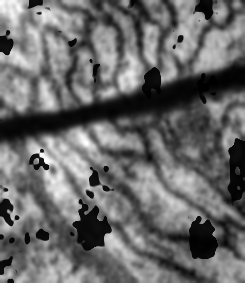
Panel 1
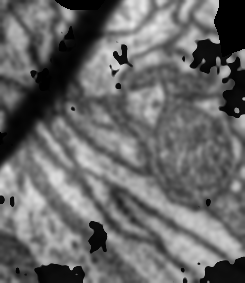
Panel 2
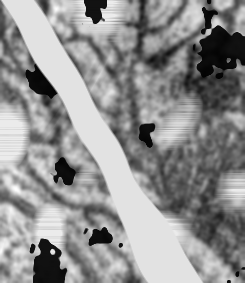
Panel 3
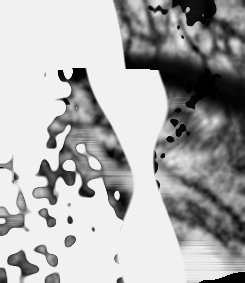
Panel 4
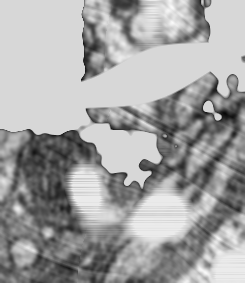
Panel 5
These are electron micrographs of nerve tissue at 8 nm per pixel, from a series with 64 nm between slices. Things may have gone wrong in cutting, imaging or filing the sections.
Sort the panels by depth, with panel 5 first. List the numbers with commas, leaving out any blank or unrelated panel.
5, 3, 2, 4, 1

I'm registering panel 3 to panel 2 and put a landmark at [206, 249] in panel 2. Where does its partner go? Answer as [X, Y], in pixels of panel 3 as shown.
[211, 252]

